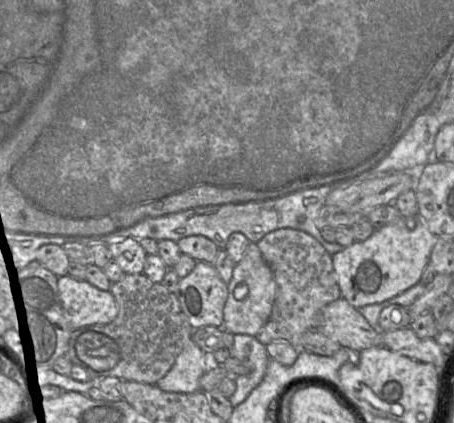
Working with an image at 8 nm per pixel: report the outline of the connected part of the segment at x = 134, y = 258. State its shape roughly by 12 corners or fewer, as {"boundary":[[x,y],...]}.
{"boundary":[[133,238],[108,245],[124,274],[140,274],[147,253]]}

